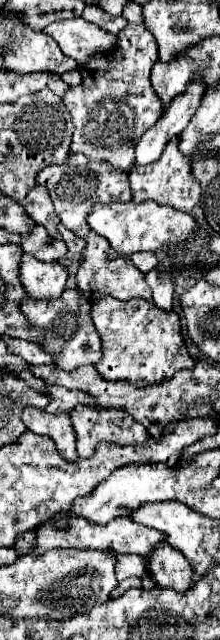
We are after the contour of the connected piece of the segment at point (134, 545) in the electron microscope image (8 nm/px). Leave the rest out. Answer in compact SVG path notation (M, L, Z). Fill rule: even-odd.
M71 517L67 521L65 527L57 527L53 521L51 523L43 523L43 527L37 529L37 545L31 551L31 555L43 555L49 549L113 549L117 553L135 553L141 557L147 557L151 553L151 547L155 547L157 543L163 543L163 533L159 533L157 529L151 527L143 527L133 523L129 517L117 517L105 525L97 525L91 523L83 517Z

